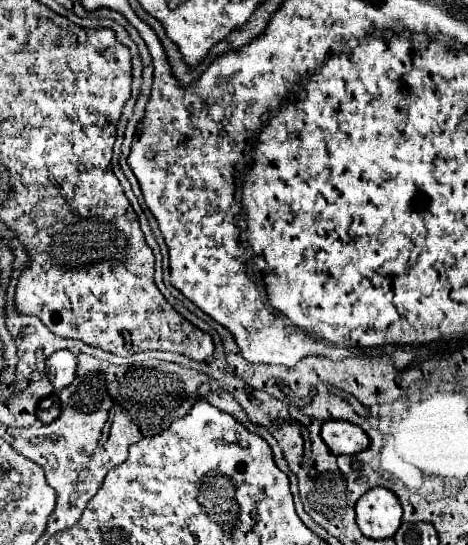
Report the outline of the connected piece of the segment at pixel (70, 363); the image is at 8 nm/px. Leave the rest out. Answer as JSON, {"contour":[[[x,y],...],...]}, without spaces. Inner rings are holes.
{"contour":[[[56,351],[46,361],[46,375],[58,391],[68,387],[76,379],[76,355],[70,351]]]}

